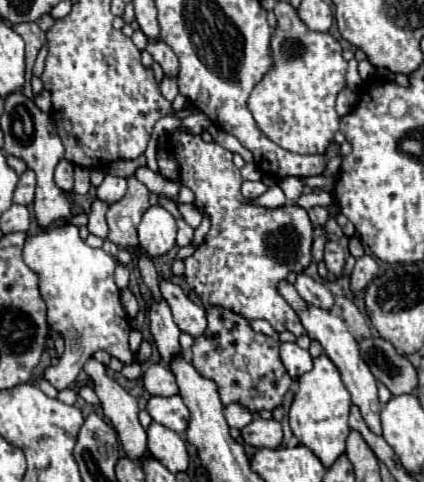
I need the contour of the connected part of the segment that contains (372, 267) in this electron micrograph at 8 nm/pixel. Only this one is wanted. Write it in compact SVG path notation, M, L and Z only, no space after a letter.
M364 255L356 259L356 265L350 275L350 289L352 291L364 291L366 285L370 283L378 274L379 266L377 259L372 255Z

